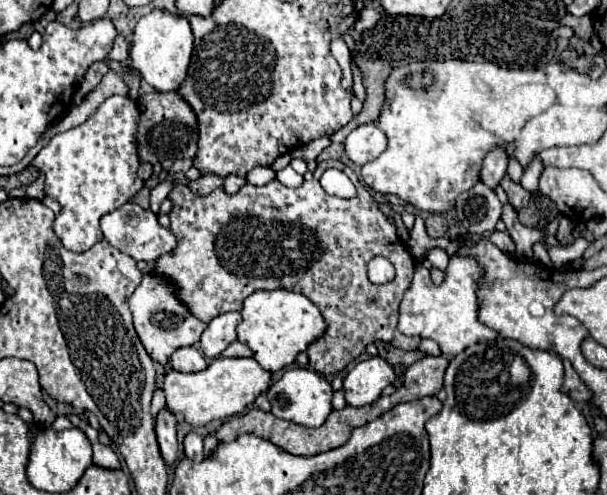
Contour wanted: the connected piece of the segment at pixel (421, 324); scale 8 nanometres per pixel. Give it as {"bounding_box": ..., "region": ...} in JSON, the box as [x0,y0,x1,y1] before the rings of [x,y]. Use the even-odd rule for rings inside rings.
{"bounding_box":[400,256,500,356],"region":[[[452,256],[446,278],[440,286],[434,286],[430,272],[418,264],[414,272],[412,286],[406,290],[402,304],[400,304],[400,332],[406,336],[420,336],[420,338],[432,338],[438,342],[442,356],[456,356],[464,348],[474,346],[478,342],[492,342],[500,334],[496,330],[490,330],[478,320],[480,300],[478,300],[478,288],[480,280],[484,278],[482,266],[478,266],[476,258],[470,256]]]}

